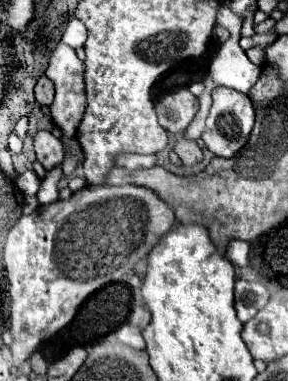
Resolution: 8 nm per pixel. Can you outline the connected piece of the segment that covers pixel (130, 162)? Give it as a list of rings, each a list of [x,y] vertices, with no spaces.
[[[121,155],[117,157],[115,165],[127,167],[127,169],[151,169],[157,165],[157,157],[155,155]]]

